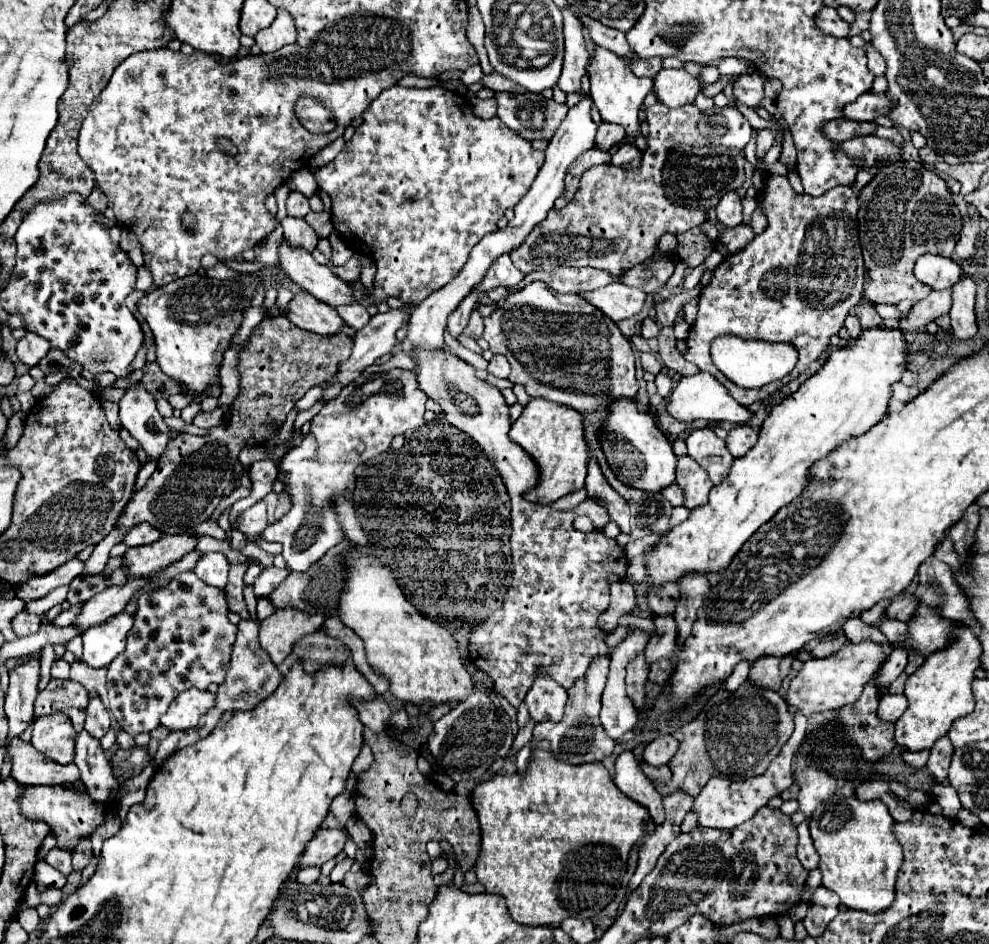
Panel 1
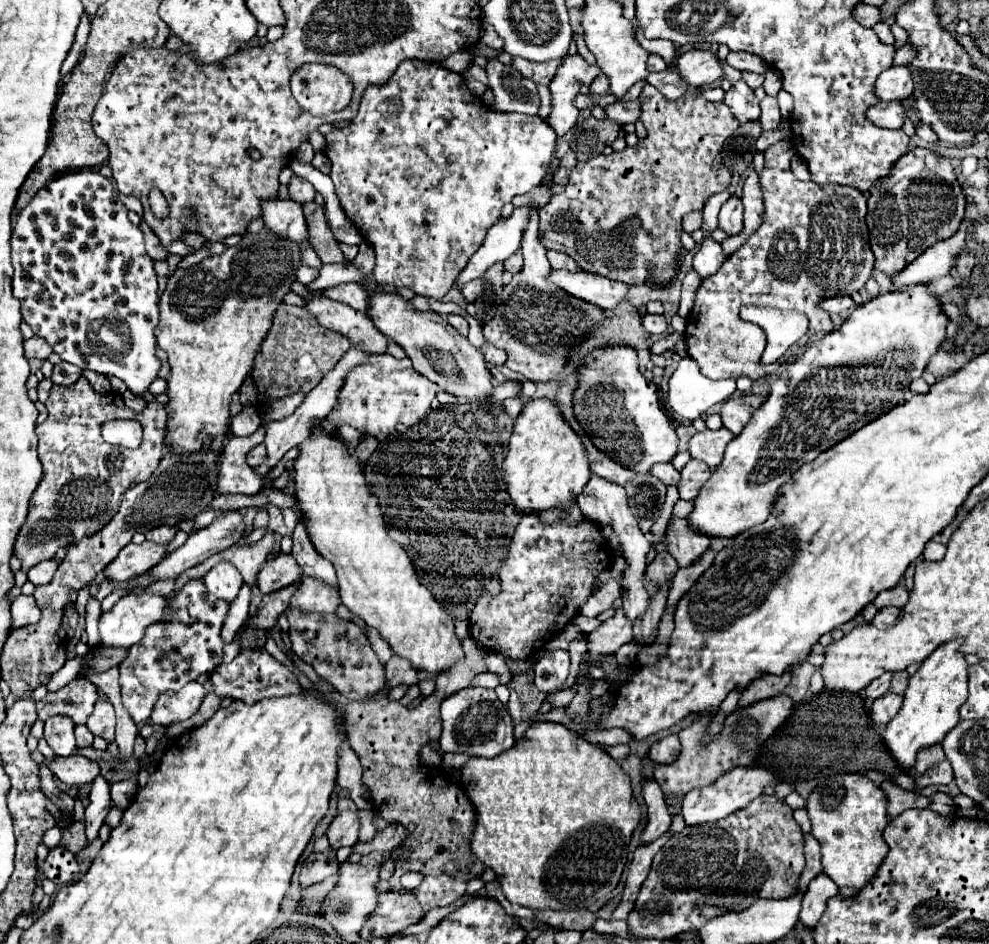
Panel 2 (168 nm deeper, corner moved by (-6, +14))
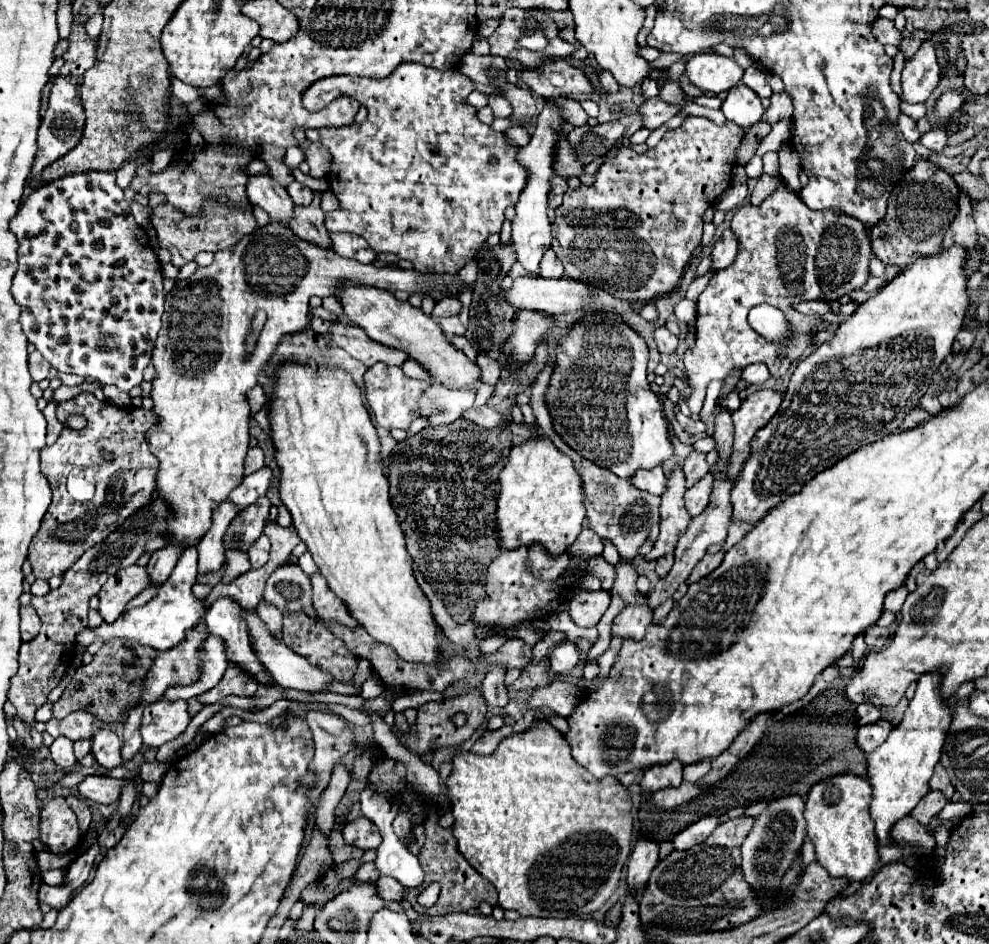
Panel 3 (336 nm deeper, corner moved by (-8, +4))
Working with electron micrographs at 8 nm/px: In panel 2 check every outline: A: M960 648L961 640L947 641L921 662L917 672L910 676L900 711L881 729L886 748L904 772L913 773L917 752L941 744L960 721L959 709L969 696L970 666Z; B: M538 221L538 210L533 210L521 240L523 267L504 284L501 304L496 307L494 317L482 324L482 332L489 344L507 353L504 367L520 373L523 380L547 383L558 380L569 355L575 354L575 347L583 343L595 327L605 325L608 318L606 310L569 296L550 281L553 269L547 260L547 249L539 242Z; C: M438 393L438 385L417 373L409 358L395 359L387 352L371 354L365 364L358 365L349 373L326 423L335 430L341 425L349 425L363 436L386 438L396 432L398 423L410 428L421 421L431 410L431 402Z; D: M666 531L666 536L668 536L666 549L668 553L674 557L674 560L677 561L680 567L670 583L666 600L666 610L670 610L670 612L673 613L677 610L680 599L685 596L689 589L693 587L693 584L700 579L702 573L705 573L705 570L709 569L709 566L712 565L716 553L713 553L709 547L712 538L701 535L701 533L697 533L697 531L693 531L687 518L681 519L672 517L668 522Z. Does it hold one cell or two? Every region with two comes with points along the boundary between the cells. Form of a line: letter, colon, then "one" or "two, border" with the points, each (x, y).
A: one
B: one
C: one
D: two, border (709, 548), (690, 565), (680, 568)

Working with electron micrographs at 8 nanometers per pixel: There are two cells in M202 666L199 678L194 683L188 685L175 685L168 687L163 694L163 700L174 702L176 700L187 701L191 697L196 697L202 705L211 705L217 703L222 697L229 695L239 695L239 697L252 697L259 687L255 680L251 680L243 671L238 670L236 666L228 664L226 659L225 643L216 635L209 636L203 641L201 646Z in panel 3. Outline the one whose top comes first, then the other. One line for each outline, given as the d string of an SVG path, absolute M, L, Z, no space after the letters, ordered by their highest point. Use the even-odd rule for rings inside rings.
M216 635L209 636L201 646L202 666L199 678L188 685L175 685L168 687L163 694L163 700L174 702L176 700L187 701L191 697L210 691L212 687L221 682L228 667L226 659L225 643Z
M228 664L228 667L221 678L221 682L210 691L199 695L197 701L202 705L217 703L222 697L229 695L239 695L239 697L252 697L259 687L255 680L251 680L243 671L236 666Z

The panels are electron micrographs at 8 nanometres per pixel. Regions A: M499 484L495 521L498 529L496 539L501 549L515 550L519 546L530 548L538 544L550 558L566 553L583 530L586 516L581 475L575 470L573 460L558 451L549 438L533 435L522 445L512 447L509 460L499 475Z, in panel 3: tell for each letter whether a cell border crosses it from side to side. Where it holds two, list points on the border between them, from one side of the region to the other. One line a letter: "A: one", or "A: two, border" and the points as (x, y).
A: one

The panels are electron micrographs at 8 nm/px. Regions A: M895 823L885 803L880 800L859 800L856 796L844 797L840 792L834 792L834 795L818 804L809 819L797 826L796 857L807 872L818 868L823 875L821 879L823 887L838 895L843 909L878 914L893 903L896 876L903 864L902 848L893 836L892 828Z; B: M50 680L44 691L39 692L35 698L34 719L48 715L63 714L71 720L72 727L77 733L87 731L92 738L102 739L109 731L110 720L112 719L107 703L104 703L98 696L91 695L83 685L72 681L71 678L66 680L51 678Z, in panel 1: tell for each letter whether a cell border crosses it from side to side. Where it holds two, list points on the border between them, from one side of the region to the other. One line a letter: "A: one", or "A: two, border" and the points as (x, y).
A: two, border (808, 819), (807, 830), (819, 858), (818, 867)
B: two, border (91, 695), (84, 711), (84, 730)

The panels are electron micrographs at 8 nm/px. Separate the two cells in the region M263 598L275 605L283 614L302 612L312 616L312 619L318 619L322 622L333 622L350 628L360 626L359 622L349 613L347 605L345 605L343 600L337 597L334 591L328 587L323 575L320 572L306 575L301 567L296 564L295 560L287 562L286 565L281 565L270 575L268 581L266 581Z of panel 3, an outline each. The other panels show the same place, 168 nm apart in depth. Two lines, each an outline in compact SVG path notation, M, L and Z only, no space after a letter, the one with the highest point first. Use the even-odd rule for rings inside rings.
M295 560L281 565L270 575L263 598L283 614L302 612L318 619L312 603L310 575L306 575Z
M320 572L310 575L312 586L312 603L318 620L322 622L333 622L344 627L357 628L360 626L349 613L347 605L334 591L328 587L326 579Z

